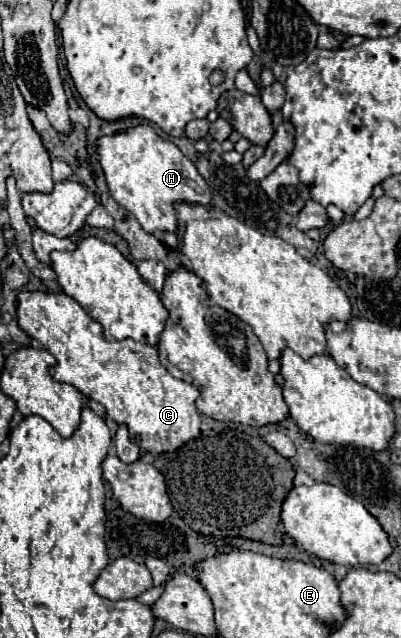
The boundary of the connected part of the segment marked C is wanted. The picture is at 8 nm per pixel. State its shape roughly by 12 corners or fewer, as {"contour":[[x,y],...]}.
{"contour":[[21,291],[51,377],[99,401],[141,455],[199,437],[199,389],[155,347],[105,339],[65,293]]}

